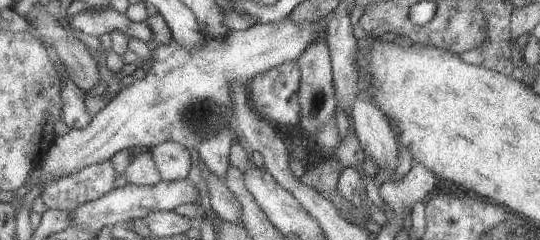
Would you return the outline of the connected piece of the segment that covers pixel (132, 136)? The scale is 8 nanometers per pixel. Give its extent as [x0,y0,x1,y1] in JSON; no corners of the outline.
[29,17,319,192]

